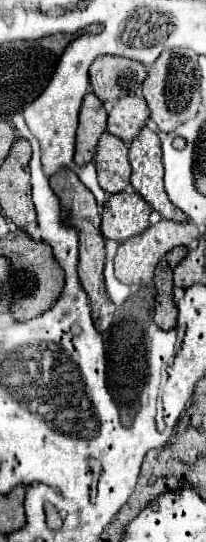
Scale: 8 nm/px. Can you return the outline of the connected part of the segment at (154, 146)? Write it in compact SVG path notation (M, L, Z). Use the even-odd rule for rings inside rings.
M144 127L130 143L130 183L164 219L188 221L188 215L170 203L164 191L164 165L160 159L160 141L156 131Z

